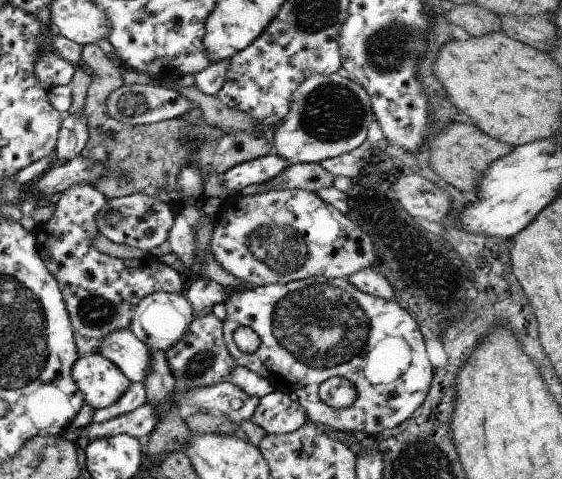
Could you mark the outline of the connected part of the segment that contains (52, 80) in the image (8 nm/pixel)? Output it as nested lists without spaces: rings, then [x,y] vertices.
[[[46,44],[39,49],[41,54],[33,65],[33,72],[43,90],[49,91],[53,87],[63,86],[72,81],[76,66],[66,61]]]

